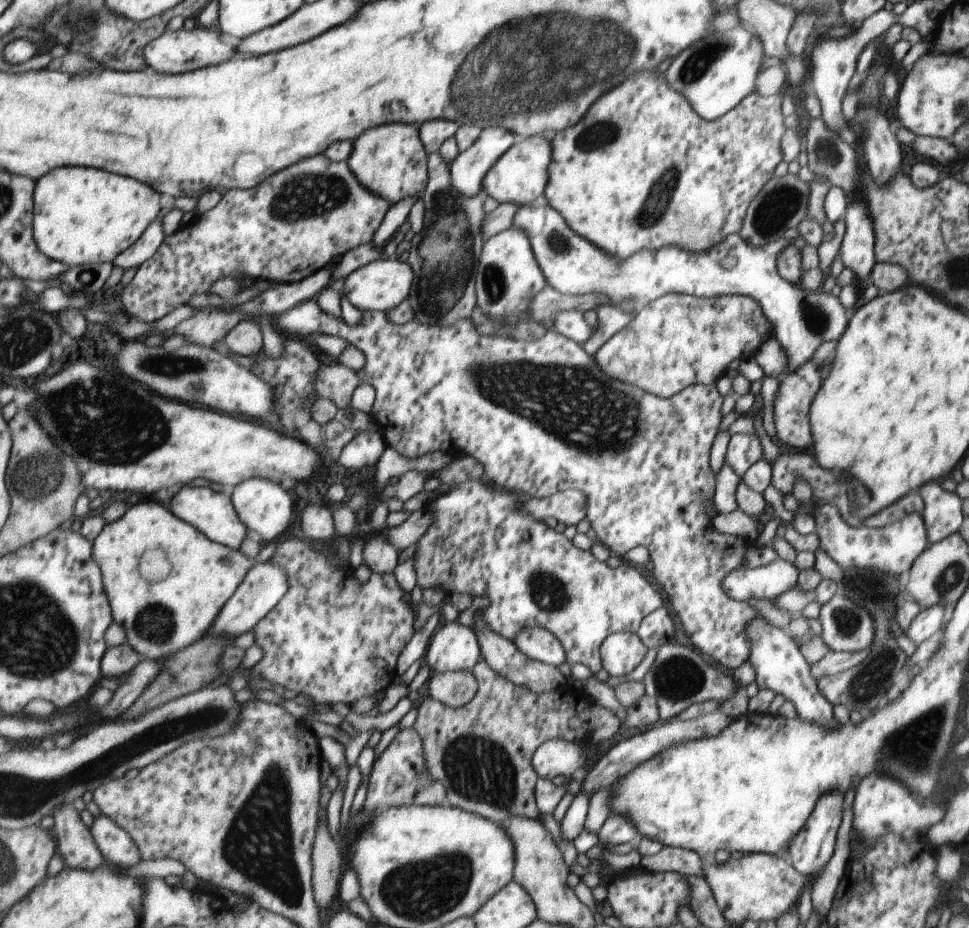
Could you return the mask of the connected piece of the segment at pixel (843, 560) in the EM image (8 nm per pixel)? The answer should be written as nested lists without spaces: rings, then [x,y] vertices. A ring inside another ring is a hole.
[[[814,504],[809,514],[814,521],[814,533],[819,538],[819,547],[838,567],[857,566],[904,577],[929,544],[922,518],[917,512],[911,512],[902,520],[883,527],[872,527],[866,522],[859,527],[849,527],[840,518],[838,511],[829,504]]]

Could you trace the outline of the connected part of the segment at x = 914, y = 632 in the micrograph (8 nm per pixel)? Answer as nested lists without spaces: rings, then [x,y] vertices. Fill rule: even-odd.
[[[943,603],[921,608],[917,616],[911,620],[908,630],[903,631],[906,638],[917,646],[925,639],[939,637],[942,631],[945,608]]]

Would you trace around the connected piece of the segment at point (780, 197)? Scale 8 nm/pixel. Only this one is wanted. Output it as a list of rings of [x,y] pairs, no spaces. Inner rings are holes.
[[[791,170],[781,178],[771,178],[748,205],[739,235],[754,248],[762,248],[771,240],[783,237],[783,233],[804,220],[808,202],[808,184],[801,182]]]

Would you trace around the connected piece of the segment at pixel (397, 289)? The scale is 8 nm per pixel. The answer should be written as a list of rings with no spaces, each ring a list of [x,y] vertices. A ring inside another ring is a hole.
[[[395,257],[369,262],[345,279],[341,296],[346,297],[359,311],[387,313],[407,299],[413,282],[413,270],[407,262],[398,262]]]

